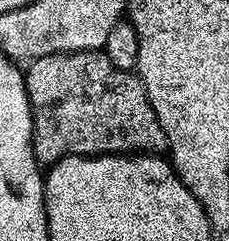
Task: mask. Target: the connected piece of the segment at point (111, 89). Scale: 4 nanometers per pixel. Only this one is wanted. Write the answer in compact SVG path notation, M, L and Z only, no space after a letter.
M62 52L30 61L25 72L31 117L35 120L35 159L40 165L56 164L66 156L117 156L120 154L163 154L168 151L167 135L135 72L117 70L106 52Z

